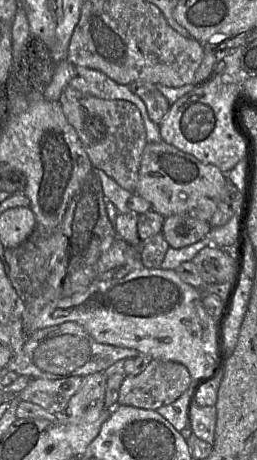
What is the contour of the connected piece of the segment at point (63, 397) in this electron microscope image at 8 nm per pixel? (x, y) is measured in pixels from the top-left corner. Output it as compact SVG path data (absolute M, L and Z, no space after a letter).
M81 376L59 380L34 378L17 396L20 400L38 404L51 413L61 414L80 388L82 381Z

